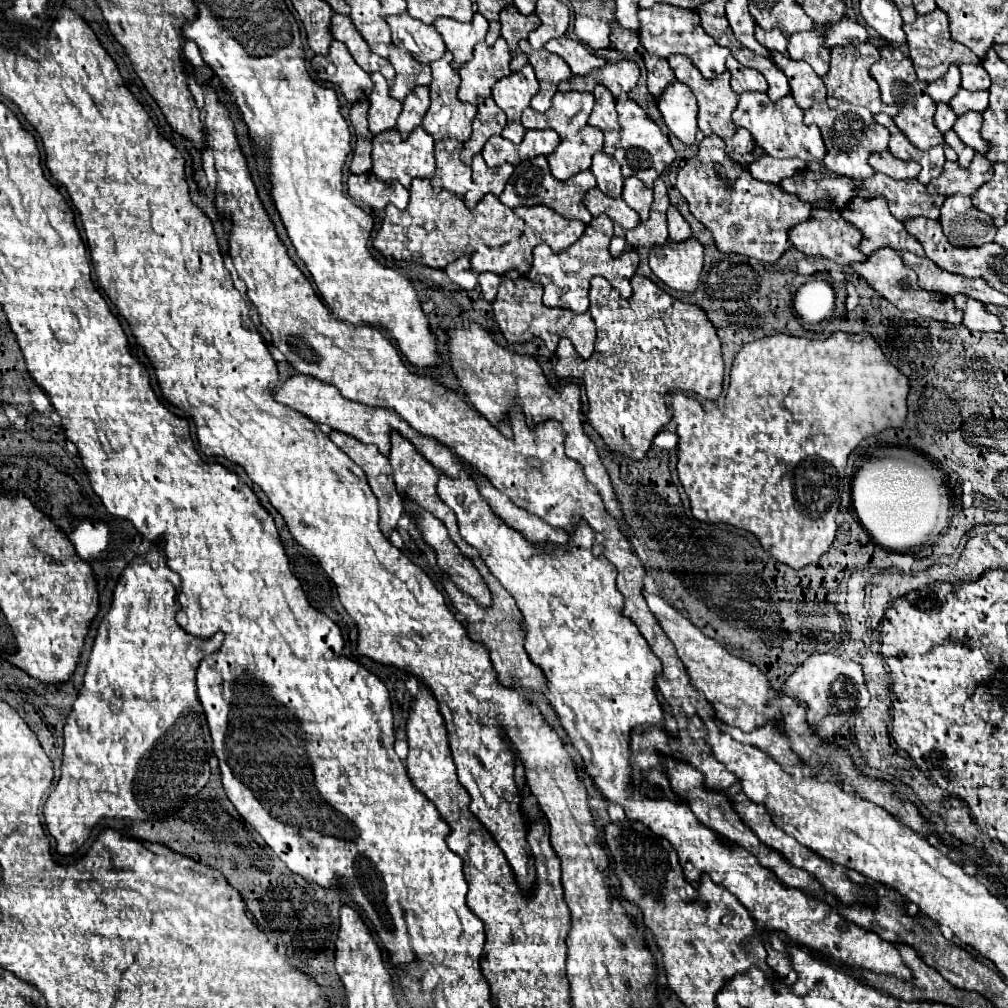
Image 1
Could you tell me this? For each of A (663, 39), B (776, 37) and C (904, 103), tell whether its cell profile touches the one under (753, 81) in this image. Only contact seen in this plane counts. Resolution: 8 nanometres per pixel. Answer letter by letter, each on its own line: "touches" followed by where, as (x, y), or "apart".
A: touches (725, 63)
B: apart
C: apart

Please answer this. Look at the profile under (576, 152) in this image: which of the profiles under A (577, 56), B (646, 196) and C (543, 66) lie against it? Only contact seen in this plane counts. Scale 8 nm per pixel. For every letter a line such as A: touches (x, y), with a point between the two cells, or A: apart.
A: apart
B: apart
C: apart

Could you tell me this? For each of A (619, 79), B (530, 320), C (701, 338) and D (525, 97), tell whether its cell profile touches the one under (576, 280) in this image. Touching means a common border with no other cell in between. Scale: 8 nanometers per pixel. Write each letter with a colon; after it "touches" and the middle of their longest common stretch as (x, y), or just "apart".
A: apart
B: touches (547, 305)
C: touches (616, 289)
D: apart

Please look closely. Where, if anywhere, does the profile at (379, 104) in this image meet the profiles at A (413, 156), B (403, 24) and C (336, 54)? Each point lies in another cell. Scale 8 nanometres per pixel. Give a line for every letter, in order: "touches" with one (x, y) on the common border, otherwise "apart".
A: touches (384, 131)
B: apart
C: touches (372, 86)

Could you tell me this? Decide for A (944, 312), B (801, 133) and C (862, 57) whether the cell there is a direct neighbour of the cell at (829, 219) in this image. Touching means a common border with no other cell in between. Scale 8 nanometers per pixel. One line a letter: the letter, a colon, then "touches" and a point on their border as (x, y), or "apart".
A: touches (861, 261)
B: apart
C: apart

